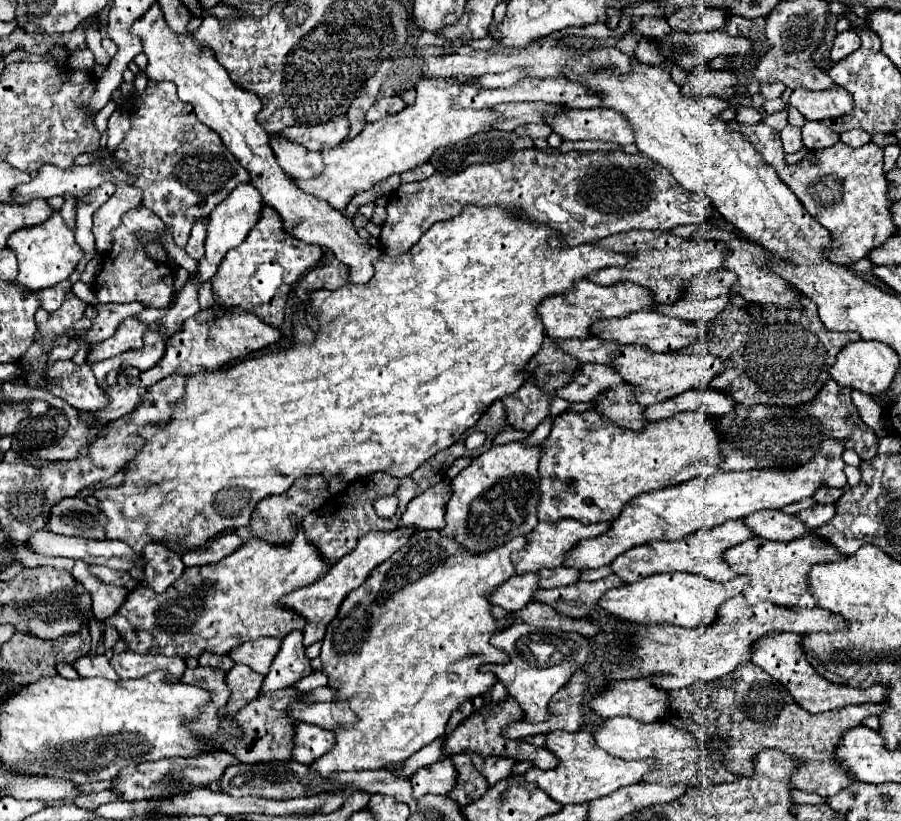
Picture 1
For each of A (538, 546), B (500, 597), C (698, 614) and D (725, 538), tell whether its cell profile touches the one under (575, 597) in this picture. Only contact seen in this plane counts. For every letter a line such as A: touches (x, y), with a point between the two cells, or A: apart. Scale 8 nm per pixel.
A: apart
B: touches (535, 594)
C: touches (607, 591)
D: touches (619, 577)

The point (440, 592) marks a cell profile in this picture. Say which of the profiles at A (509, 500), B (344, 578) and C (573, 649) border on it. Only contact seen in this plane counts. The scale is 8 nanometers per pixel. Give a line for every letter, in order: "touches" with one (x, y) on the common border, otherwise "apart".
A: touches (478, 551)
B: touches (364, 583)
C: touches (499, 647)

